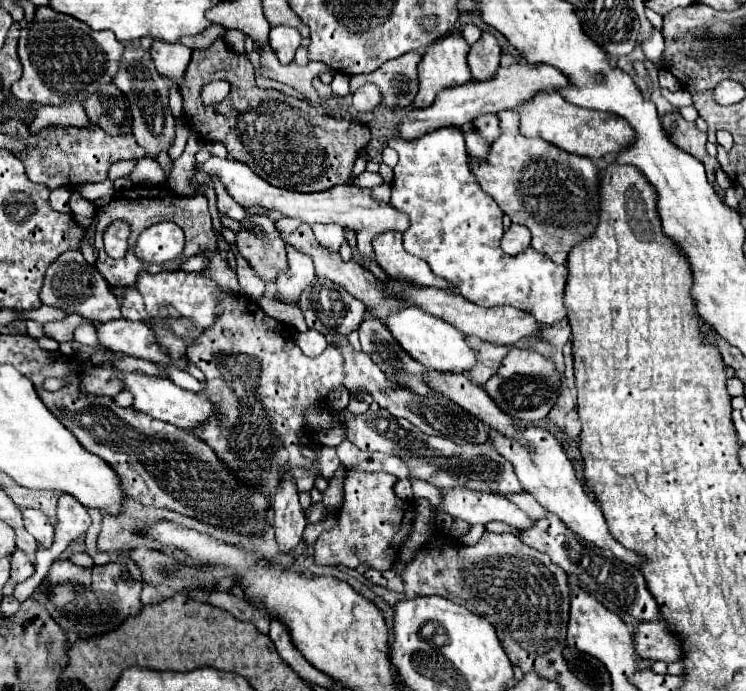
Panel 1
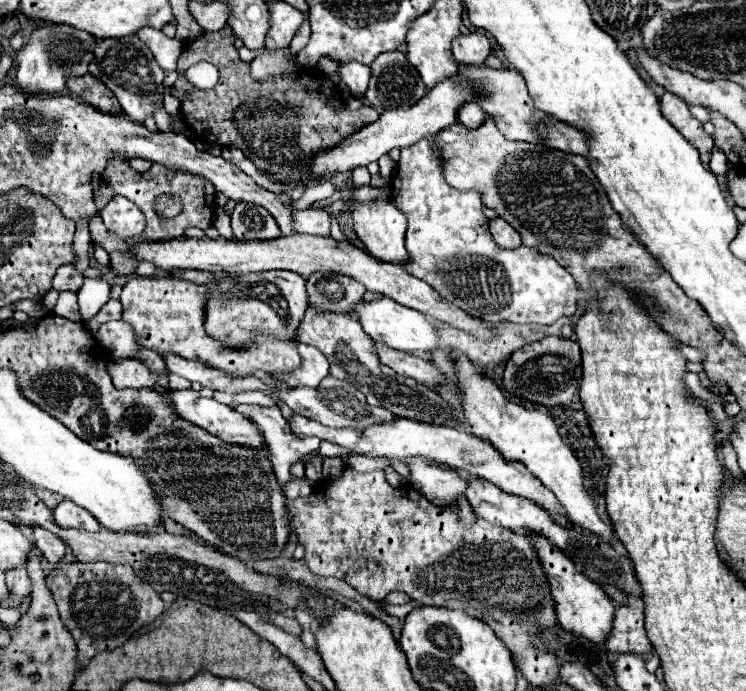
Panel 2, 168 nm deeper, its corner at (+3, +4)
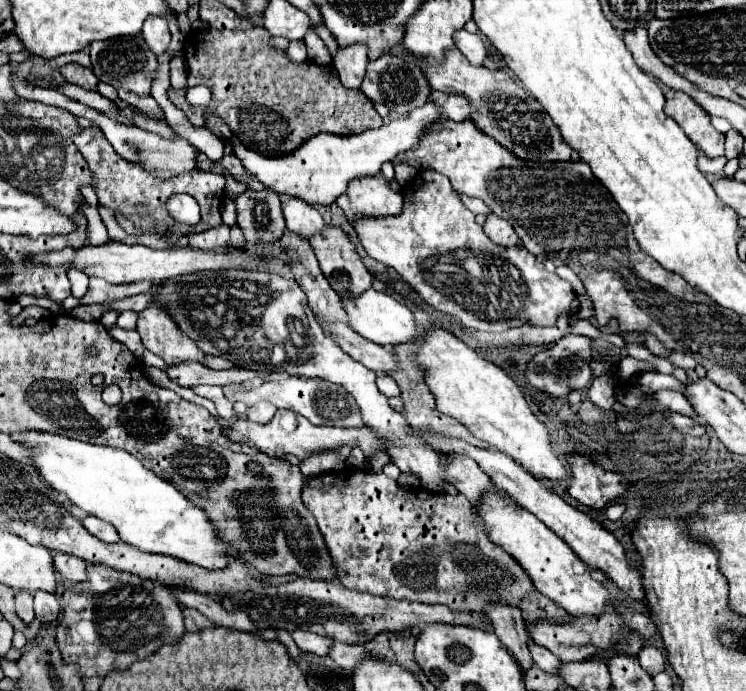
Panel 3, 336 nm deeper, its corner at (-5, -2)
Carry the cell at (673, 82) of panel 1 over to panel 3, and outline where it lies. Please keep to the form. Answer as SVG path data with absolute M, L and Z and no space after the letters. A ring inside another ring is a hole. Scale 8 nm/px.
M674 92L668 100L666 100L666 114L670 118L674 118L678 122L678 126L684 130L684 134L700 148L704 150L704 154L708 158L718 158L718 156L724 156L724 134L720 134L712 122L710 122L710 116L704 112L704 108L700 108L688 94L684 92Z

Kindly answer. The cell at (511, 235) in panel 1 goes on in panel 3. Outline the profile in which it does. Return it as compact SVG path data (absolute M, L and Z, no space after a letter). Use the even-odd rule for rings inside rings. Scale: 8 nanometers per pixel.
M490 214L486 218L484 232L494 244L500 244L500 246L516 246L518 244L518 236L516 236L514 228L510 226L510 222L496 214Z

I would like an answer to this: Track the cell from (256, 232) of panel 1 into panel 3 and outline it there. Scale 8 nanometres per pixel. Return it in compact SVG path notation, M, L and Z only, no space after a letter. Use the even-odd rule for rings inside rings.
M270 188L246 190L236 198L238 226L250 244L278 244L286 224L280 196Z

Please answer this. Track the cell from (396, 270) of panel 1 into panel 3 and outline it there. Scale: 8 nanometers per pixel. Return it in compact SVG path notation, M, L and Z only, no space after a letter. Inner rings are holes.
M382 172L376 176L362 176L352 180L352 184L348 184L348 190L336 200L348 220L352 220L356 212L366 216L400 214L402 202L402 194L390 188L390 182Z

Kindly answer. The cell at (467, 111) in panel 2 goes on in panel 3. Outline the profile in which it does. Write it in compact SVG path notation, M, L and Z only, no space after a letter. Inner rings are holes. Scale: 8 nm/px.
M430 92L430 98L434 104L440 104L440 112L444 112L444 118L450 118L454 122L462 122L470 116L468 100L464 96L454 96L454 94L444 94L444 92Z

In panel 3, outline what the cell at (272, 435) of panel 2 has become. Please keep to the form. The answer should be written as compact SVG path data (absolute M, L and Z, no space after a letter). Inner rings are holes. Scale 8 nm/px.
M260 402L260 404L254 404L250 408L246 408L246 418L252 420L252 422L260 422L260 424L266 424L272 420L272 416L276 414L276 406L274 404L268 404L268 402Z

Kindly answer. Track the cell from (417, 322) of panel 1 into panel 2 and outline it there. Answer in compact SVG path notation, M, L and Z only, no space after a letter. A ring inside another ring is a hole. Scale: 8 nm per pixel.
M378 298L374 302L358 302L354 306L354 310L360 316L360 324L364 328L364 332L368 336L372 336L372 340L376 342L384 342L386 346L400 350L400 352L410 352L410 354L420 354L420 352L430 352L434 348L438 348L440 344L440 336L436 330L434 320L428 320L422 312L416 312L412 308L406 308L402 304L398 304L392 298Z

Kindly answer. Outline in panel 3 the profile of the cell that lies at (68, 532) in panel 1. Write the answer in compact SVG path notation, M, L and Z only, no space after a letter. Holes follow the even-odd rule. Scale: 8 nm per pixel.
M88 516L88 518L82 520L82 524L84 524L84 528L86 528L90 534L94 534L96 538L100 538L102 542L118 542L118 540L120 540L116 528L114 528L112 524L108 524L108 522L100 520L100 518Z

